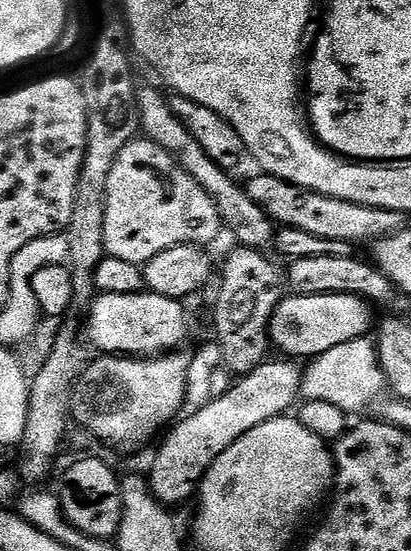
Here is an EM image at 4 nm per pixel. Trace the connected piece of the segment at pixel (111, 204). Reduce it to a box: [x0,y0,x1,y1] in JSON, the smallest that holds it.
[103,138,223,266]

